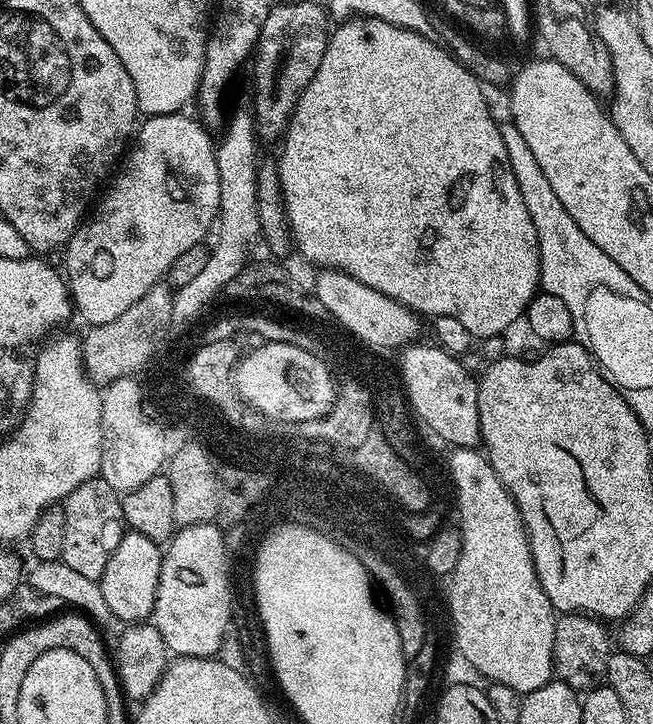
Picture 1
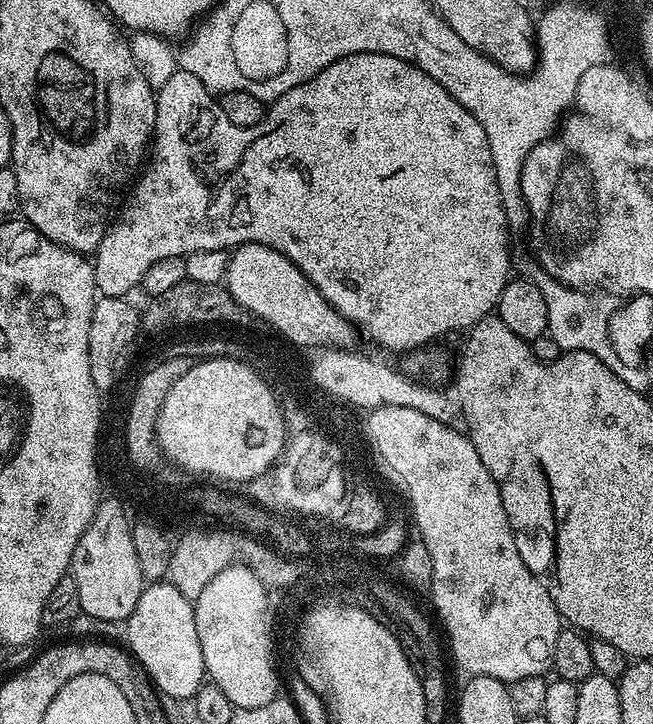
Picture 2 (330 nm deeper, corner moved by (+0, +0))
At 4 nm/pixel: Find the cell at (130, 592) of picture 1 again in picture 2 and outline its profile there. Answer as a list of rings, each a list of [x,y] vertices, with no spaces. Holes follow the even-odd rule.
[[[152,582],[145,587],[138,598],[138,606],[134,606],[126,621],[127,640],[127,651],[165,697],[173,696],[176,700],[195,697],[196,691],[205,683],[202,646],[198,642],[194,622],[194,604],[173,584]]]

